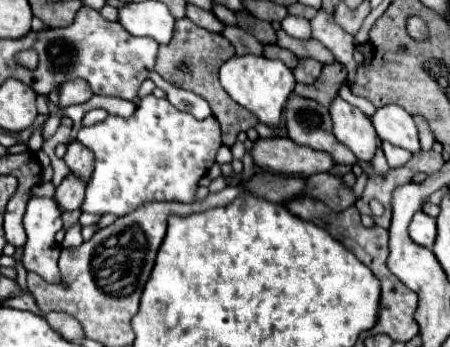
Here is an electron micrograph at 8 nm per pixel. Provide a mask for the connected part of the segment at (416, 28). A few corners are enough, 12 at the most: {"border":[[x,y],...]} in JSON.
{"border":[[410,16],[406,28],[414,40],[428,38],[428,26],[420,16]]}

